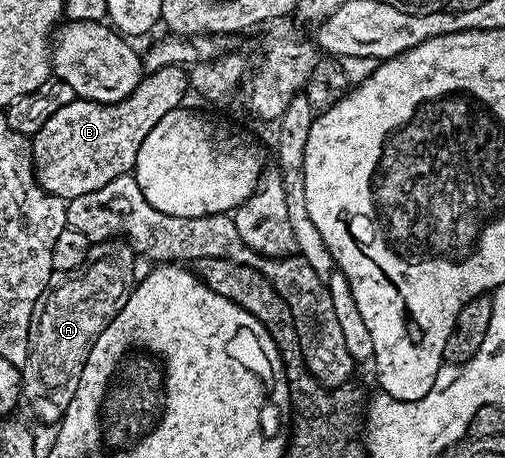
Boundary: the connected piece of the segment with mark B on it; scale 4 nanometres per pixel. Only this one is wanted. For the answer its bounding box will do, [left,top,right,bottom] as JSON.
[32,64,190,201]

